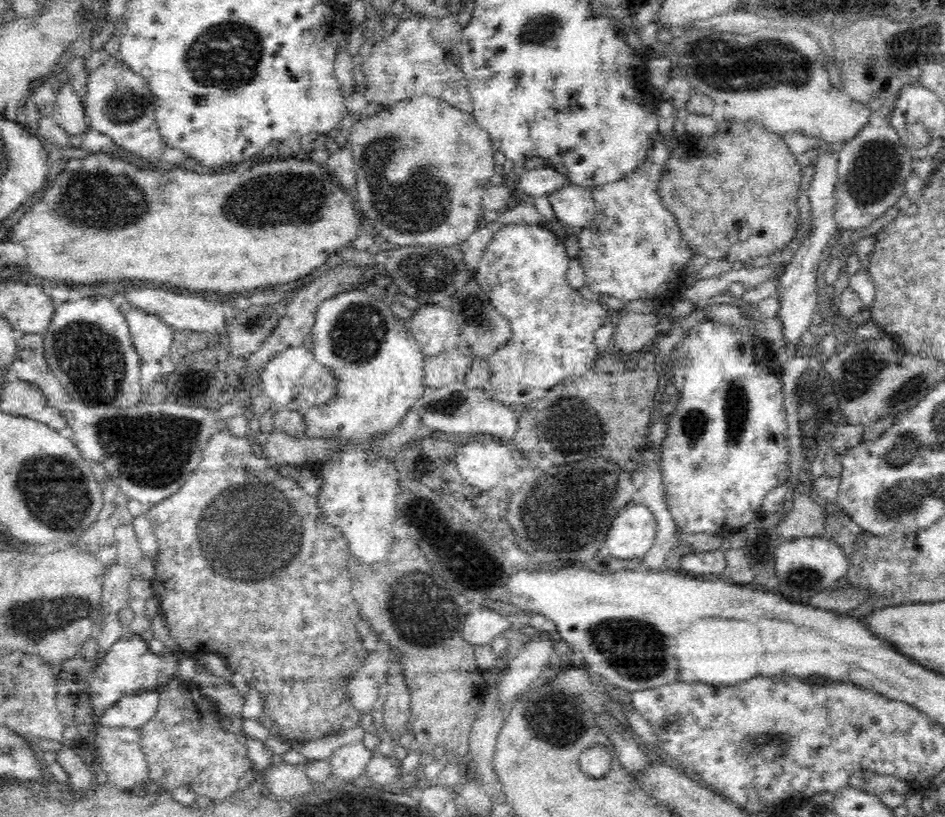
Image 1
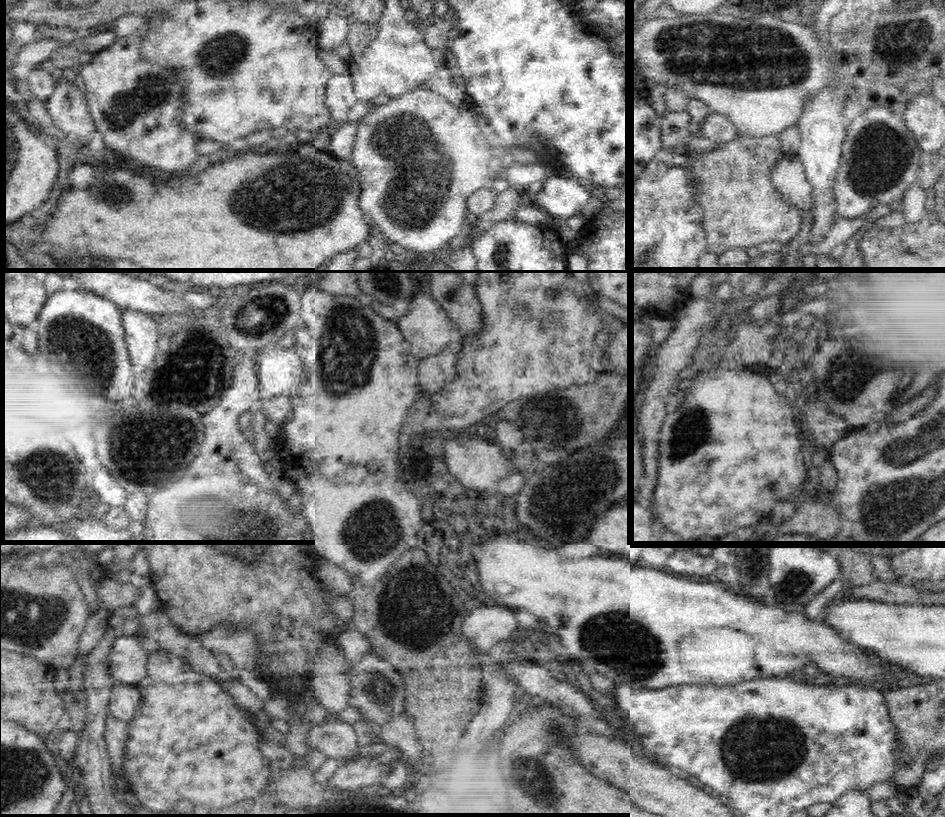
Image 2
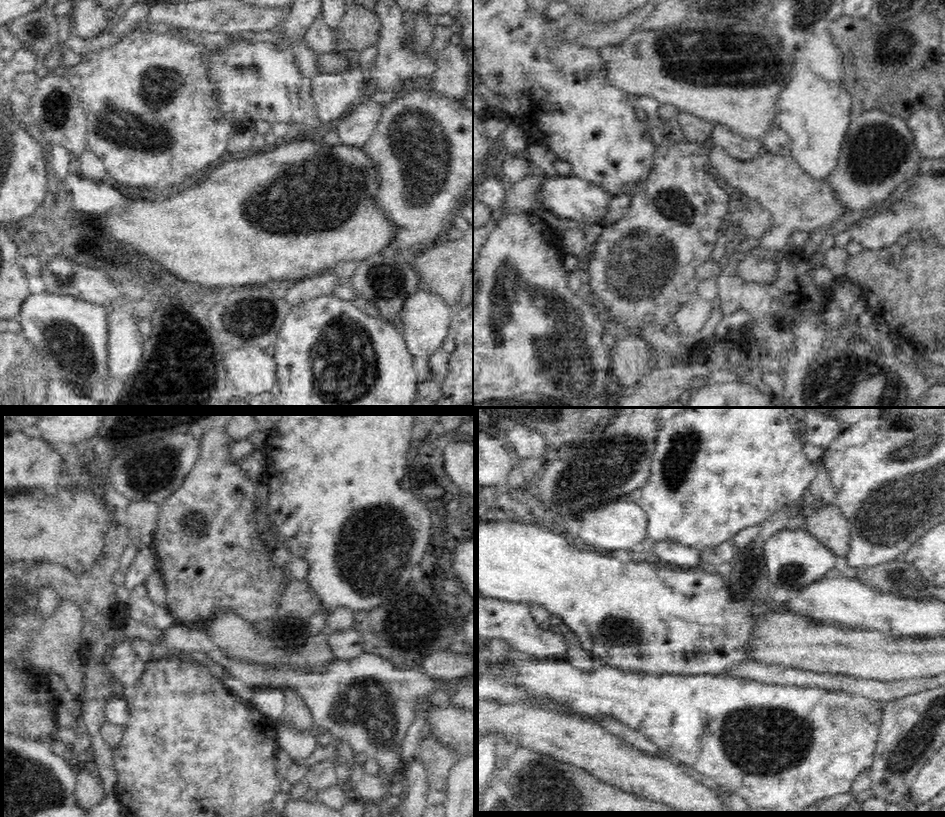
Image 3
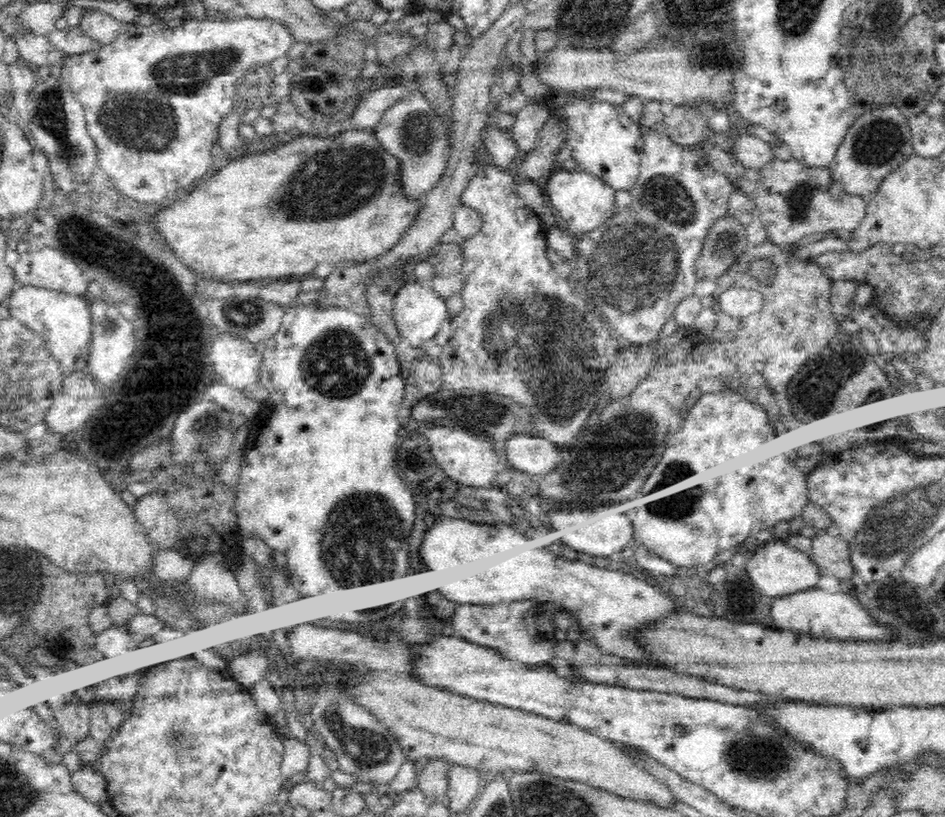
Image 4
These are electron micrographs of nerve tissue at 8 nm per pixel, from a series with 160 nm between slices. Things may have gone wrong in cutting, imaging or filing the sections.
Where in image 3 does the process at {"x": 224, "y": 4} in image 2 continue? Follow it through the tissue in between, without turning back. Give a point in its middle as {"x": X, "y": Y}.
{"x": 257, "y": 82}

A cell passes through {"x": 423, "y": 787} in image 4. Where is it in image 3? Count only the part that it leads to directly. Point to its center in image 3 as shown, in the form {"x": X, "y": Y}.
{"x": 440, "y": 757}

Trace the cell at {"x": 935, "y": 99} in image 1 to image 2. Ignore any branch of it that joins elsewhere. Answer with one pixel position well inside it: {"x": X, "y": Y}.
{"x": 930, "y": 126}

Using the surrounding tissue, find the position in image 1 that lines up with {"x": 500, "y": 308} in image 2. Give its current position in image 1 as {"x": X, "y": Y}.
{"x": 503, "y": 308}

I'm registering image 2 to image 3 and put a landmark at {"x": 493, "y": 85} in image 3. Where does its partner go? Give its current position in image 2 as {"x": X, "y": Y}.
{"x": 487, "y": 85}

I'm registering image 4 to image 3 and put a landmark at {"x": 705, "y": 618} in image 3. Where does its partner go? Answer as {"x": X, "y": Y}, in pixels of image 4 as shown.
{"x": 701, "y": 630}

